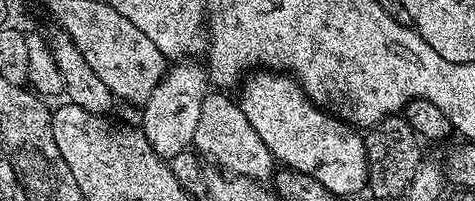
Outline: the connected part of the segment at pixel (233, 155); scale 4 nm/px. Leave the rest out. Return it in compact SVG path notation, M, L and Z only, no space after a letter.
M222 91L207 92L200 107L200 123L196 123L193 148L207 162L215 161L219 170L235 177L247 177L250 181L266 183L276 172L274 156L264 147L264 139L256 135L248 115L244 115L241 104Z

